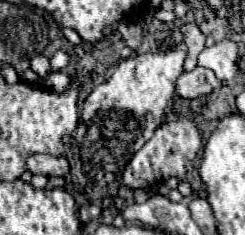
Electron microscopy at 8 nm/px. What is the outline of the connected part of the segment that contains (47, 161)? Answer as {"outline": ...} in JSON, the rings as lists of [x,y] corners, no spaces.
{"outline":[[[31,155],[27,159],[27,171],[45,177],[65,177],[69,173],[69,163],[67,159],[57,159],[49,155]]]}

